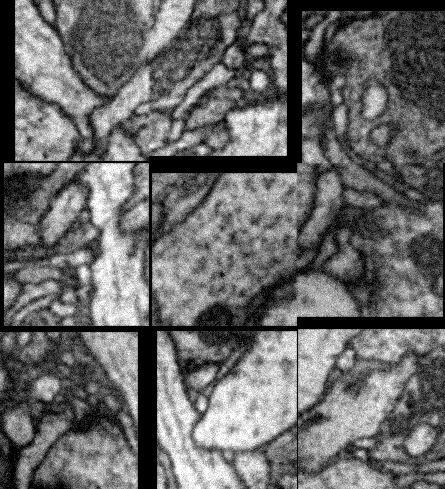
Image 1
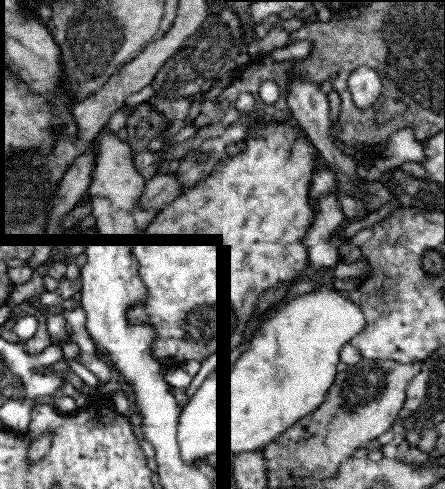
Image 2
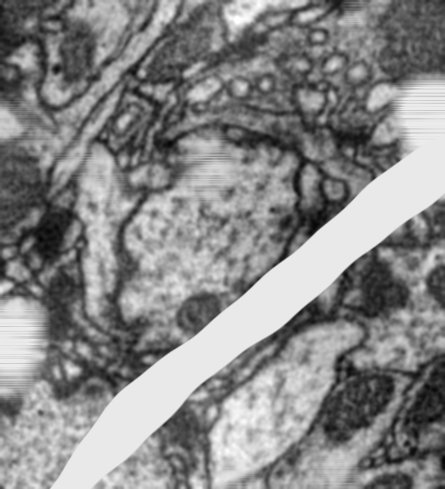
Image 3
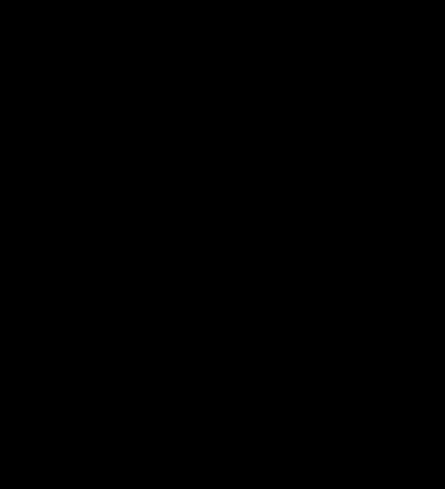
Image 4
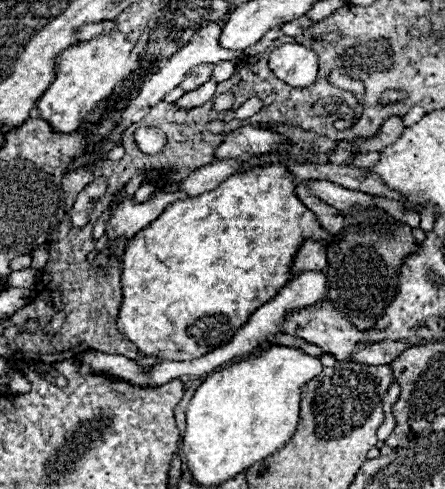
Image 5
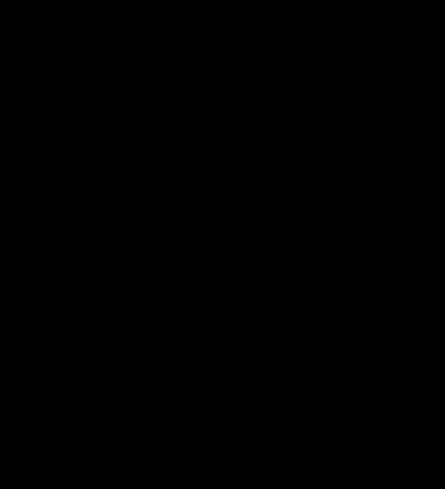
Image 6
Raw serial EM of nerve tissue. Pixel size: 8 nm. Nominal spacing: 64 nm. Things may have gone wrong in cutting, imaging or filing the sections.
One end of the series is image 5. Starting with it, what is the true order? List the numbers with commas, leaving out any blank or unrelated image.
5, 3, 2, 1

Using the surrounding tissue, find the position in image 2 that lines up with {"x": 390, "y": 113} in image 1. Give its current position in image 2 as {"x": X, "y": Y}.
{"x": 384, "y": 105}

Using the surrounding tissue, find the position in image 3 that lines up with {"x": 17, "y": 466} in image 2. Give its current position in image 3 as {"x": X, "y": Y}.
{"x": 17, "y": 457}

